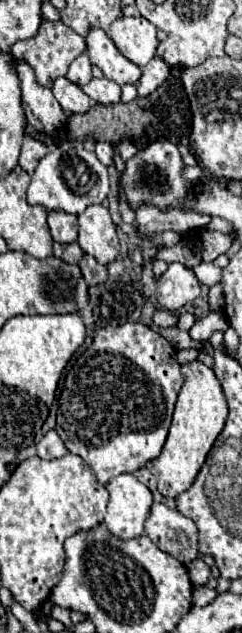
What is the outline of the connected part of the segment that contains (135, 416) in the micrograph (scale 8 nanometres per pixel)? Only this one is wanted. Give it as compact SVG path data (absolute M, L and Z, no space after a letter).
M145 323L103 327L65 377L55 431L105 485L121 473L135 473L161 453L181 385L177 349L163 335Z

